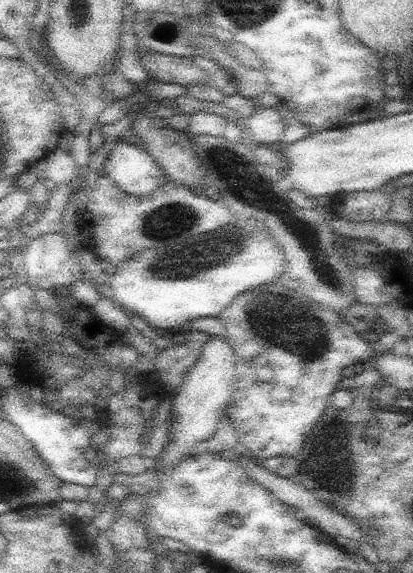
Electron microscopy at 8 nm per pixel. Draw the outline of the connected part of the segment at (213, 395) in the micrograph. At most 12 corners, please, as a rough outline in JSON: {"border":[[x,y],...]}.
{"border":[[209,336],[171,394],[169,444],[149,470],[173,472],[207,442],[235,390],[235,356]]}

